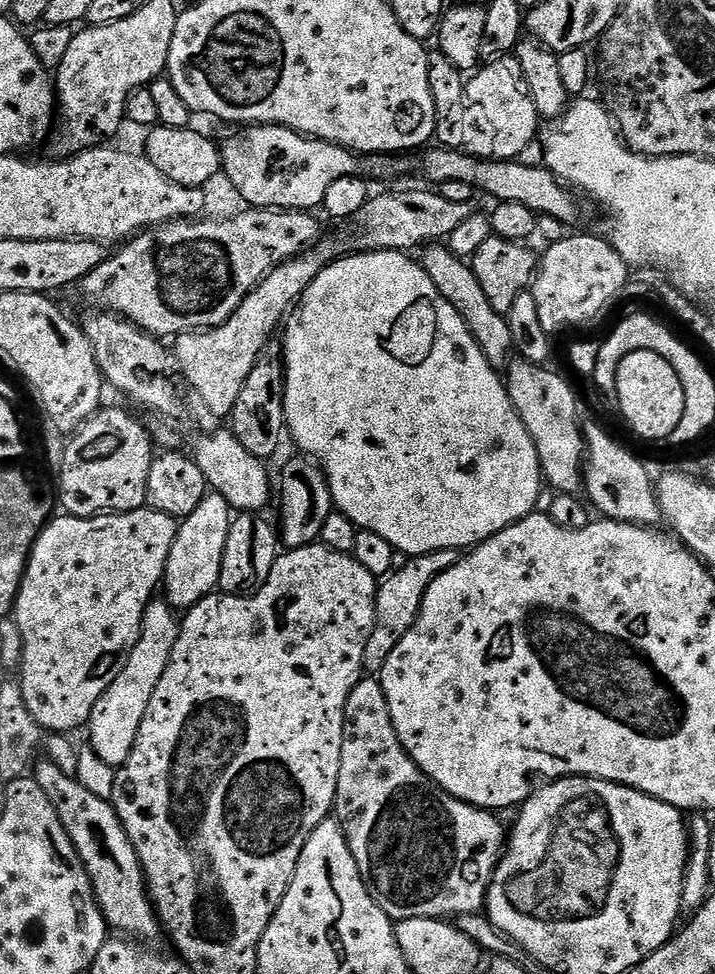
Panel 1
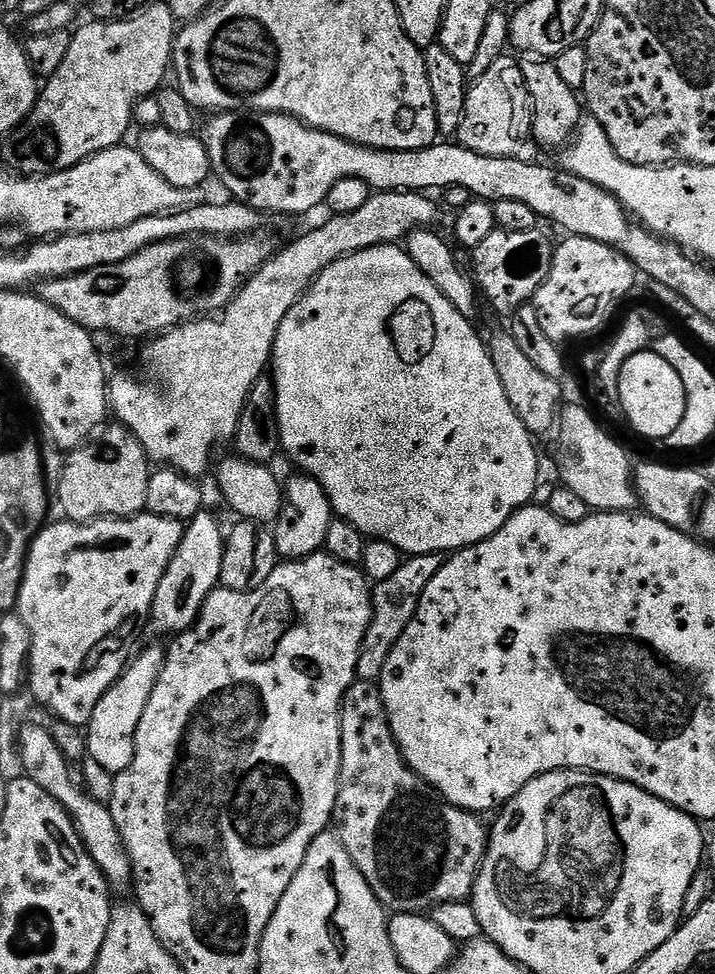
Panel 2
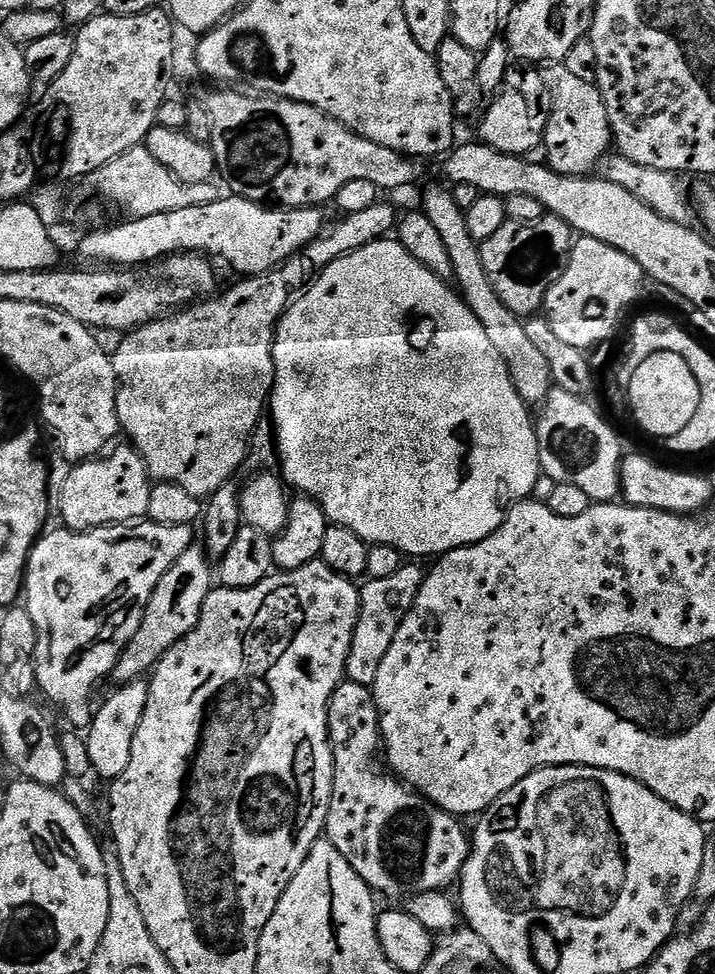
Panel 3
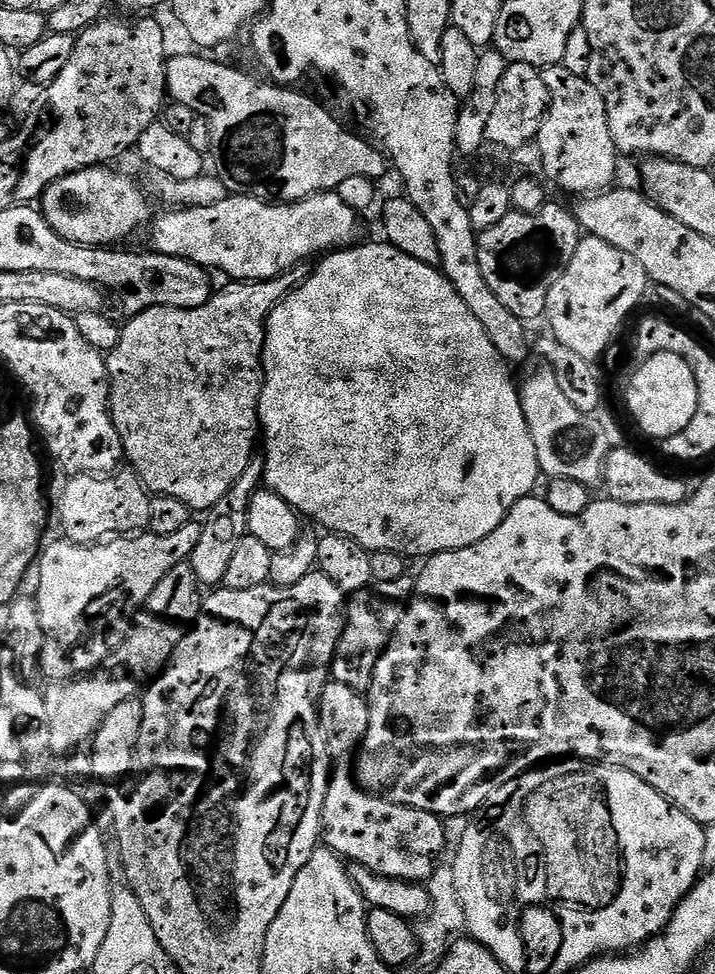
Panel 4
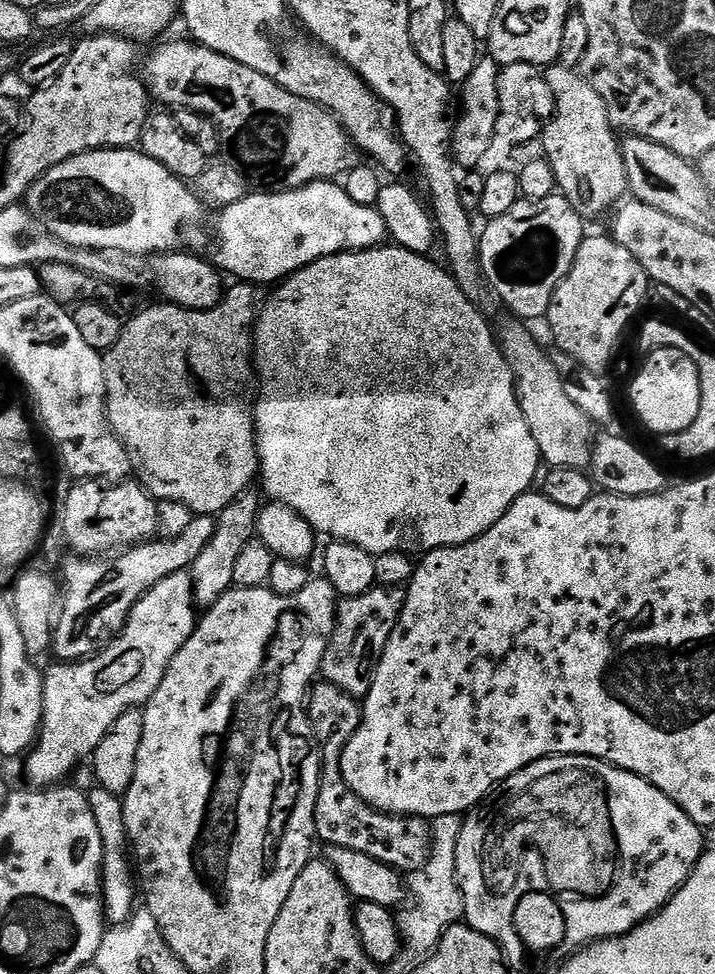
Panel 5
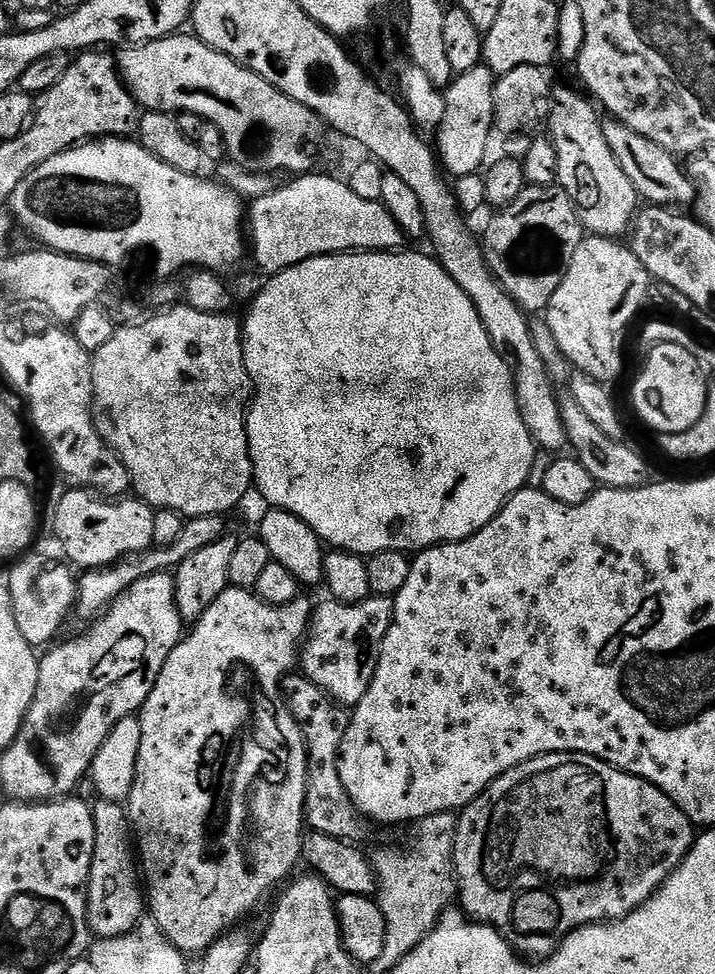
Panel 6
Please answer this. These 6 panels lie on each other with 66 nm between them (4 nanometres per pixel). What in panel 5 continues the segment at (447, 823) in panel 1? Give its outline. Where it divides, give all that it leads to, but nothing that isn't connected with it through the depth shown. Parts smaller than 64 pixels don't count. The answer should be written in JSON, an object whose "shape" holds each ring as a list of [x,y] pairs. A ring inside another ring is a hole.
{"shape":[[[320,682],[309,691],[306,707],[320,746],[320,785],[318,802],[314,806],[314,826],[319,843],[342,846],[346,850],[360,850],[362,854],[378,858],[378,862],[390,865],[401,874],[418,871],[432,855],[433,825],[424,818],[394,816],[371,808],[344,781],[342,754],[350,738],[354,738],[360,728],[361,701],[338,686]]]}

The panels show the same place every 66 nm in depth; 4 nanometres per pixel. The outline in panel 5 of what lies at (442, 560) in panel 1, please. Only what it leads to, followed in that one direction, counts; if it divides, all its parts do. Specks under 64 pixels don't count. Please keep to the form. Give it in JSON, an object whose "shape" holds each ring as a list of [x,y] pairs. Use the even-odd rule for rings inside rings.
{"shape":[[[373,586],[366,594],[345,596],[336,606],[336,631],[328,641],[322,676],[346,694],[357,698],[367,696],[376,677],[376,667],[386,650],[386,642],[394,630],[404,605],[405,589]]]}

